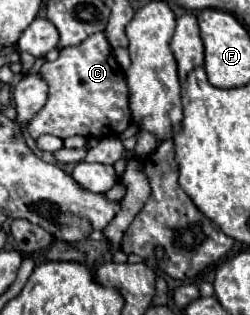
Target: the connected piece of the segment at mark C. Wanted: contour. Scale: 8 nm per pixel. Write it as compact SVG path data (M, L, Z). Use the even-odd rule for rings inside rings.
M103 33L91 35L75 47L61 49L55 61L45 61L39 77L47 83L49 95L45 107L33 117L27 131L33 139L49 133L61 139L81 135L85 139L119 137L131 125L129 91L125 73L113 57Z

